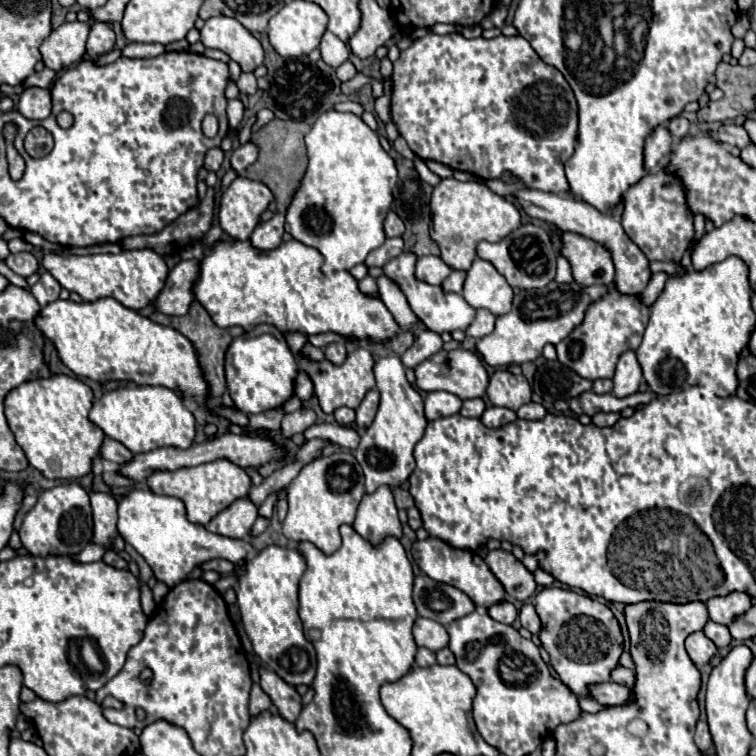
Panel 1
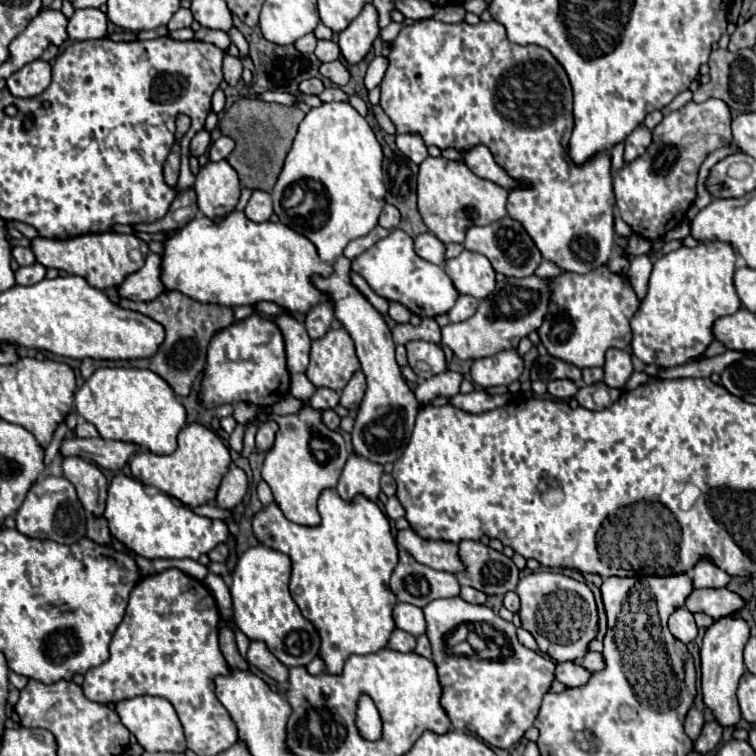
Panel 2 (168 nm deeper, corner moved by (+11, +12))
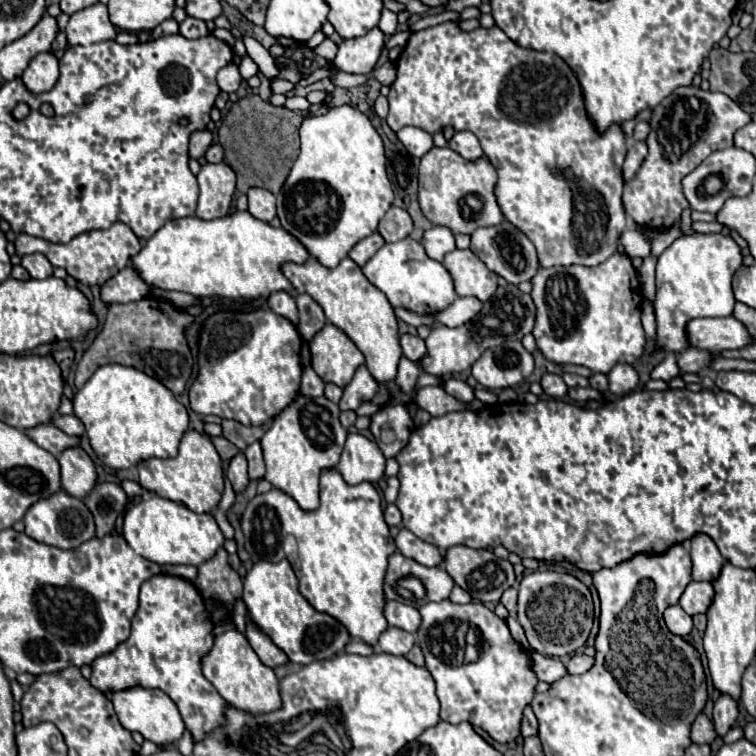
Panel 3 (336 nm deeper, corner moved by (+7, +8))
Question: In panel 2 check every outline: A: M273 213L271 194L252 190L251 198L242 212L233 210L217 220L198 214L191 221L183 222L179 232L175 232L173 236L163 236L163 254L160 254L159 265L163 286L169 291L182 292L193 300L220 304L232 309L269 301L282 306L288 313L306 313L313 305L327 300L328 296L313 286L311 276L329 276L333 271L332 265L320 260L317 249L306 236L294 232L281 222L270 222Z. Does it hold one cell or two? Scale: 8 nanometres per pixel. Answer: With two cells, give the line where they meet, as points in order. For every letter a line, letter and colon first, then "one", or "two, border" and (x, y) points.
A: two, border (244, 211), (253, 221), (268, 221)

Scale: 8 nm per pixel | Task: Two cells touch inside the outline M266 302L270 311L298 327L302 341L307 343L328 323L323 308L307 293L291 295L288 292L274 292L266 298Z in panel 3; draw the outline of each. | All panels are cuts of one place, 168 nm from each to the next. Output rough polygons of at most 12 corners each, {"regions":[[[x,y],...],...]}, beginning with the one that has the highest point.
{"regions":[[[274,292],[266,298],[267,308],[298,327],[294,295]],[[295,293],[298,332],[309,343],[328,323],[309,294]]]}

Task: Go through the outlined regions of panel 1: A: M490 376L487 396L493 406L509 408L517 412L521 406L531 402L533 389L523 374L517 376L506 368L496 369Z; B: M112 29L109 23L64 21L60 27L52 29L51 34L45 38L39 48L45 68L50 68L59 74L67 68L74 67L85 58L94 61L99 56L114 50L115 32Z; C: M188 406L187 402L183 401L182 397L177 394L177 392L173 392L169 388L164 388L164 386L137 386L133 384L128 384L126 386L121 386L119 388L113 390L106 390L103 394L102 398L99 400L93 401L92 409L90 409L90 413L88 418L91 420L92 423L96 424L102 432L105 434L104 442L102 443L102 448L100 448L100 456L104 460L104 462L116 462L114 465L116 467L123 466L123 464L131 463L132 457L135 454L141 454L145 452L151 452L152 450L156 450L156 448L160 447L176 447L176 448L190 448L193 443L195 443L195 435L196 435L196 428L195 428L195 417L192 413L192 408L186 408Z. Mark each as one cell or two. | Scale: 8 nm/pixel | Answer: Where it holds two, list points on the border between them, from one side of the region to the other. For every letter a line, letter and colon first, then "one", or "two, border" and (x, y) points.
A: one
B: two, border (91, 23), (85, 42), (86, 57)
C: two, border (105, 437), (111, 437), (120, 441), (134, 455)

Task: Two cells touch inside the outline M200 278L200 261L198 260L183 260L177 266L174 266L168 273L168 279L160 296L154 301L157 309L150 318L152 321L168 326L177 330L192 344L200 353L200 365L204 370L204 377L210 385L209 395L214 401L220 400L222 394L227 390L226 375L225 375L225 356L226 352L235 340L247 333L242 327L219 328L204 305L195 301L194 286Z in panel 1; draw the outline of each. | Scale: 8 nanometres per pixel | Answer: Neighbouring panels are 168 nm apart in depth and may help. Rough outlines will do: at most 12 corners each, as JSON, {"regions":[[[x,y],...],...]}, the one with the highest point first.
{"regions":[[[200,261],[168,273],[155,308],[185,316],[195,302]],[[195,301],[185,316],[150,318],[186,336],[200,353],[209,395],[227,390],[226,352],[242,327],[219,328]]]}

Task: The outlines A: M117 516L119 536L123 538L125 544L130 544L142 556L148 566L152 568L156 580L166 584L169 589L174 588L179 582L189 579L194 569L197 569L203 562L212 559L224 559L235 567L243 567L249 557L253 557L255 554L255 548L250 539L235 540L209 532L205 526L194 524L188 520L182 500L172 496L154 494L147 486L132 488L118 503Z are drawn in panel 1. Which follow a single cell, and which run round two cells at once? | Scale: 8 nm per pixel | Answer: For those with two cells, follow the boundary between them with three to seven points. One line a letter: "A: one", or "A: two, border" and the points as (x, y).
A: one

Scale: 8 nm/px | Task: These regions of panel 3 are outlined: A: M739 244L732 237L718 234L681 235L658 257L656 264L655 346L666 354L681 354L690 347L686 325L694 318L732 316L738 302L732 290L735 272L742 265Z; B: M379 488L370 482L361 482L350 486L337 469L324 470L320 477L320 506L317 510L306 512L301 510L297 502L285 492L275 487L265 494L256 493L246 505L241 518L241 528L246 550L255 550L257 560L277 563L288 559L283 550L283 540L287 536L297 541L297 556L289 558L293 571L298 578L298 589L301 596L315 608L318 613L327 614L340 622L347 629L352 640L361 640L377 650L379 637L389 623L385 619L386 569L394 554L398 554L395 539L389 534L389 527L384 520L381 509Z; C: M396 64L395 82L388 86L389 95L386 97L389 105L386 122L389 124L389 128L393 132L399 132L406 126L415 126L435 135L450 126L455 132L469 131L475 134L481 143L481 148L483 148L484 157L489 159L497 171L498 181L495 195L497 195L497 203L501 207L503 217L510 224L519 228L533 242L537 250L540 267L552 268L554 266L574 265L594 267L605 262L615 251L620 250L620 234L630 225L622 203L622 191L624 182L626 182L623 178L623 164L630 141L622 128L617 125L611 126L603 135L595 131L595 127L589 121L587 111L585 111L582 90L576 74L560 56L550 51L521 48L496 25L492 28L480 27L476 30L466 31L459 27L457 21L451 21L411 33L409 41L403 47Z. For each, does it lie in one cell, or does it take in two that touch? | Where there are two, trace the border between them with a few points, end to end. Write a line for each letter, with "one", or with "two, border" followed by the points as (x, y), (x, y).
A: one
B: one
C: one

